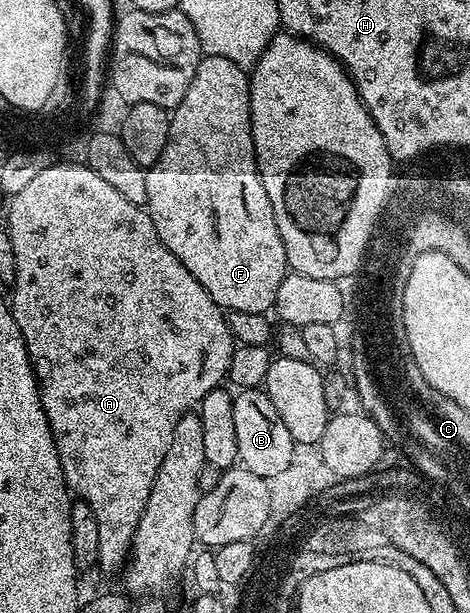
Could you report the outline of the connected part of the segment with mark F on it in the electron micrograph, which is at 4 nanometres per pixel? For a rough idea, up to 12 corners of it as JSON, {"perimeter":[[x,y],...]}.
{"perimeter":[[207,54],[146,169],[159,240],[225,312],[287,263],[249,74]]}

